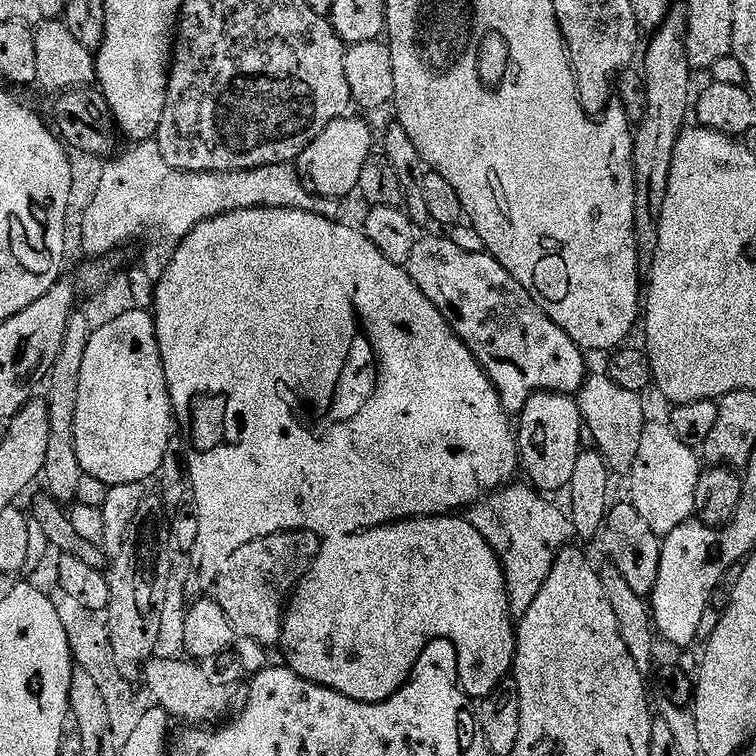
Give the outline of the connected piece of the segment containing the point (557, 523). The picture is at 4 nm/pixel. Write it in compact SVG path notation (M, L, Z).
M513 482L471 505L466 518L486 538L504 568L504 581L508 587L508 608L519 618L534 606L538 590L550 578L550 570L564 547L574 540L571 523L566 522L566 512L548 508L549 497L531 486Z

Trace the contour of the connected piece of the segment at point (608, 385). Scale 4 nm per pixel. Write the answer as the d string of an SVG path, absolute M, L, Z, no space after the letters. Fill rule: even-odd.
M607 374L589 375L580 387L578 403L580 416L584 420L587 435L592 435L595 451L605 460L620 460L620 468L624 474L631 473L634 458L638 458L638 442L642 442L642 430L646 423L644 404L641 393L622 390Z

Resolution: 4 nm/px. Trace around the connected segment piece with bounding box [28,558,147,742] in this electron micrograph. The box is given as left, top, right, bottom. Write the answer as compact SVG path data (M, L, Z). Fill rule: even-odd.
M44 559L36 570L29 573L28 583L36 590L41 591L42 594L46 594L50 598L50 602L53 602L54 608L58 611L58 618L61 619L68 641L72 646L73 661L98 682L99 689L106 701L106 712L110 717L111 732L118 742L123 742L126 738L130 738L131 734L134 734L135 728L139 725L139 719L147 711L146 703L144 704L131 685L132 682L123 675L115 662L115 656L112 653L108 610L98 610L92 613L79 605L70 594L67 594L61 586L58 573L59 564L57 559Z

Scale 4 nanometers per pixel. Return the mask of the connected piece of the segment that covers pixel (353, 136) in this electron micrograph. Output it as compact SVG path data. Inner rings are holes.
M341 118L330 122L310 146L301 154L298 171L306 181L309 189L321 198L327 196L348 196L355 193L360 186L360 175L364 163L373 155L372 132L360 120Z

